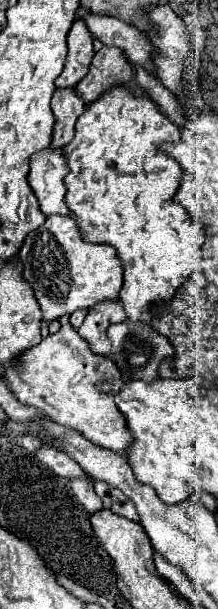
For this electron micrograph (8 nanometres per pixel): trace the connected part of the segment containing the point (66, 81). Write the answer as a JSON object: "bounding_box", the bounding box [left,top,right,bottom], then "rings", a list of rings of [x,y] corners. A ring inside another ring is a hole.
{"bounding_box":[56,21,94,89],"rings":[[[74,21],[68,33],[68,59],[62,75],[56,79],[58,89],[74,89],[82,77],[86,77],[90,61],[94,57],[92,49],[92,35],[86,29],[84,21]]]}

